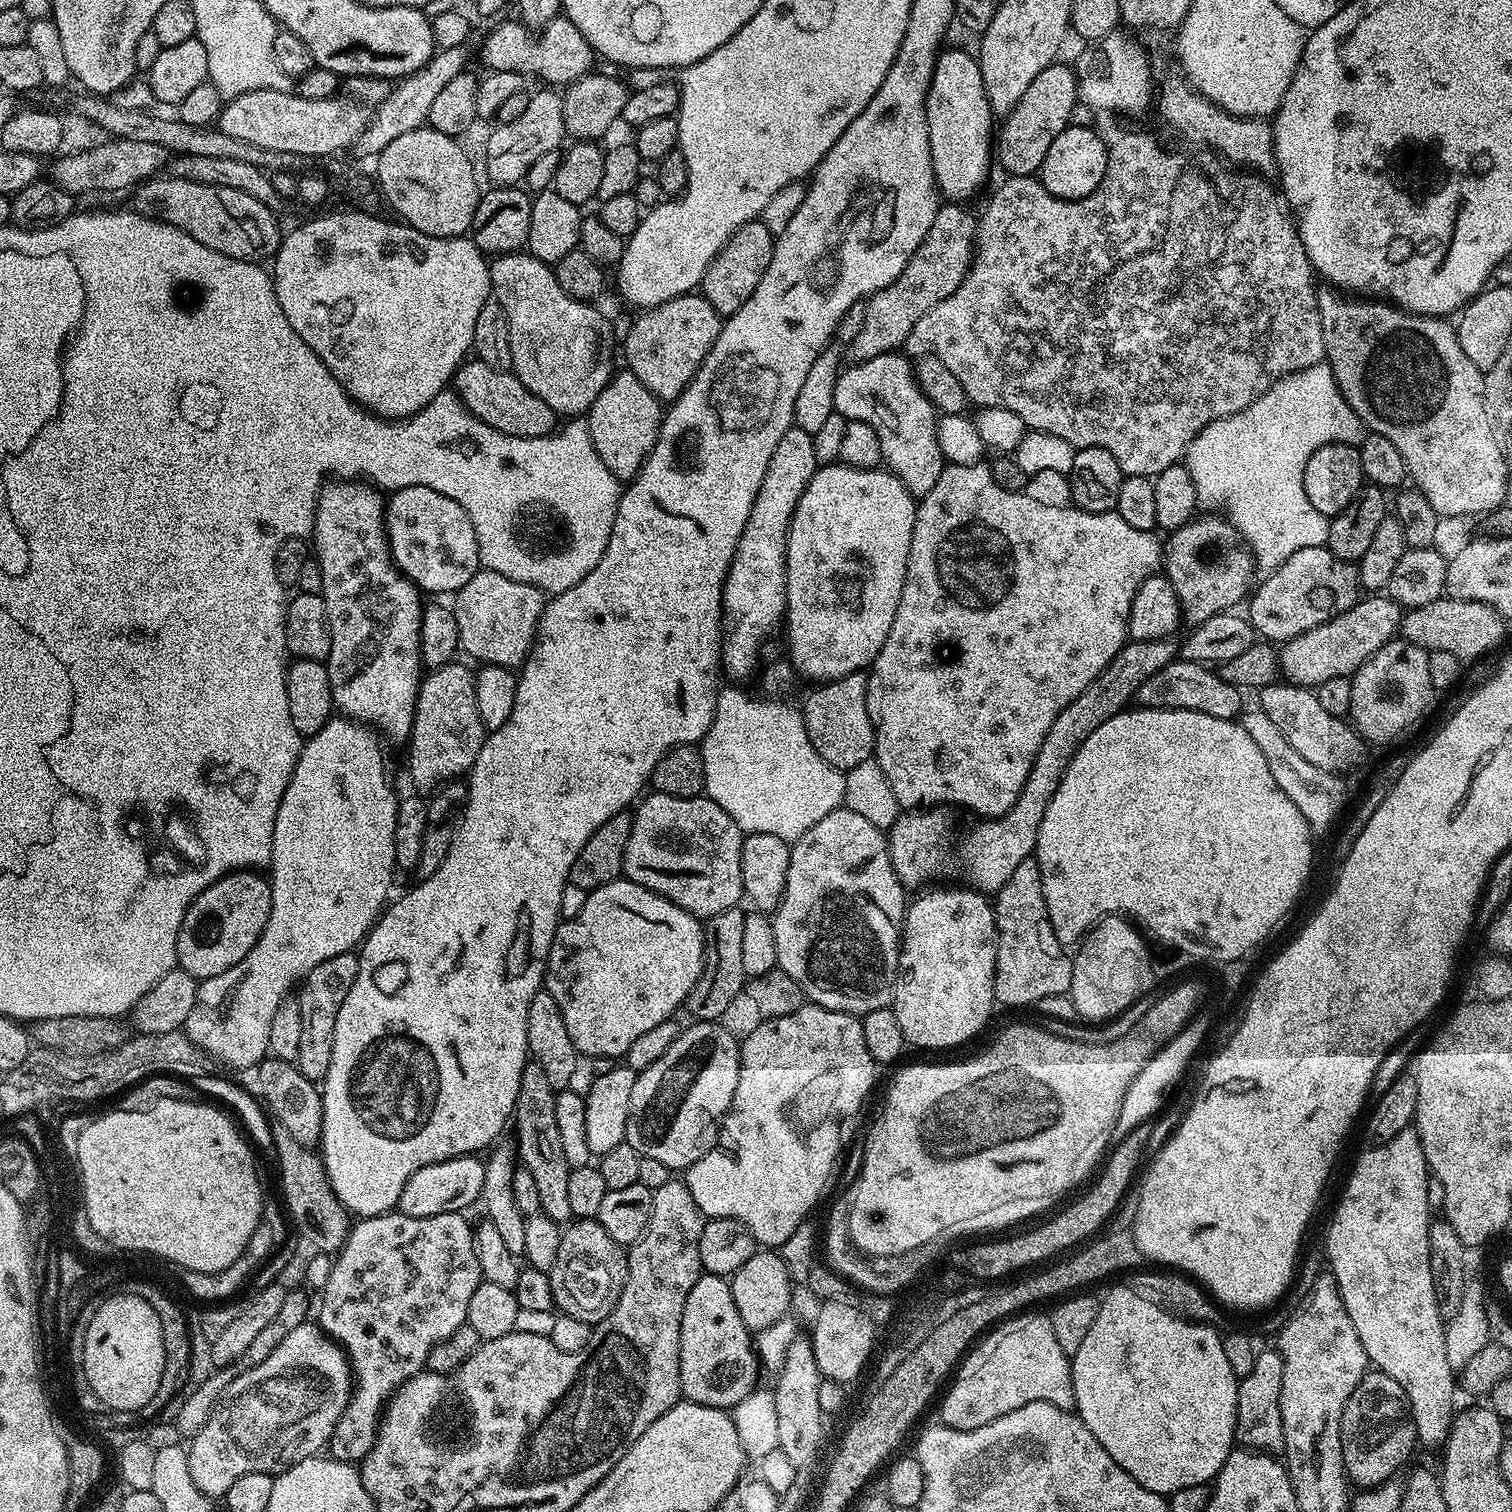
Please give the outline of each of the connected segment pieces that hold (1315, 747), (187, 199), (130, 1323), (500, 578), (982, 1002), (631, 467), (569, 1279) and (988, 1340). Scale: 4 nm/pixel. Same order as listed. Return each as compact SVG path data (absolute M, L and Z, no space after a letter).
M1284 682L1279 686L1259 689L1258 696L1260 696L1259 711L1264 712L1266 718L1270 718L1270 722L1274 722L1274 726L1278 726L1282 738L1286 738L1286 742L1290 742L1290 746L1294 746L1294 750L1298 750L1298 754L1302 754L1302 758L1306 758L1306 762L1310 762L1310 766L1314 766L1320 772L1344 774L1347 768L1352 768L1359 762L1360 755L1363 754L1364 747L1366 747L1365 741L1361 739L1347 719L1327 712L1322 707L1322 702L1318 702L1313 689L1293 686Z
M160 174L143 181L131 196L136 207L133 209L145 220L157 220L174 226L190 234L190 238L199 242L202 248L214 250L218 256L228 256L233 262L271 261L280 249L282 231L276 221L277 213L258 202L258 198L242 194L242 190L206 186L202 182Z
M120 1290L117 1296L108 1296L87 1317L87 1328L84 1332L84 1370L90 1389L113 1412L139 1413L154 1398L158 1386L162 1382L164 1363L166 1362L166 1346L162 1338L162 1322L158 1322L158 1314L154 1314L154 1306L146 1302L146 1298L132 1290Z
M481 570L455 593L454 600L463 655L473 656L481 665L519 669L536 642L536 627L540 625L546 603L545 593L526 582L514 582L497 572Z
M932 886L927 890L921 891L916 901L909 903L907 905L904 914L904 927L902 929L902 935L900 938L900 966L896 974L896 988L892 991L892 1002L891 1007L894 1010L894 1014L898 1014L898 1026L902 1026L902 1034L904 1035L905 1041L909 1045L912 1044L916 1048L952 1048L955 1044L964 1044L967 1042L971 1036L976 1036L984 1028L984 1023L992 1016L992 1008L994 1009L994 993L992 990L992 983L994 982L994 974L996 973L996 910L993 901L989 899L987 895L983 892L977 892L975 888L970 888L967 886L959 886L960 888L936 888L940 886Z
M627 370L617 371L608 385L594 398L586 413L588 433L594 442L594 450L598 450L598 458L606 462L606 470L614 474L621 482L631 481L637 476L644 459L652 453L654 442L660 433L662 404L656 395L638 378Z
M594 1218L577 1219L561 1231L558 1254L547 1273L556 1308L563 1315L595 1326L614 1310L622 1294L628 1277L628 1254L625 1245L614 1242Z
M1013 1315L999 1326L993 1327L979 1341L978 1346L973 1347L963 1357L962 1363L955 1369L954 1379L947 1385L948 1393L947 1388L943 1393L944 1401L943 1396L939 1401L939 1423L943 1427L974 1430L978 1426L986 1426L986 1422L994 1422L994 1418L1002 1418L1002 1414L1010 1414L1010 1410L1018 1410L1018 1406L1026 1406L1026 1402L1050 1402L1059 1408L1075 1409L1072 1362L1062 1350L1062 1346L1058 1346L1058 1338L1054 1338L1051 1319L1047 1315L1024 1315Z

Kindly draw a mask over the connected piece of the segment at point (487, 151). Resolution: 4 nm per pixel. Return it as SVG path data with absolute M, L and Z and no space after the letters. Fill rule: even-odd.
M555 91L532 92L526 102L526 110L515 122L509 124L496 124L493 132L488 136L488 145L484 148L484 168L488 171L488 176L492 179L491 183L496 186L516 186L523 181L524 175L534 166L537 158L542 158L542 154L550 154L557 151L565 143L566 133L562 122L562 102L560 96Z

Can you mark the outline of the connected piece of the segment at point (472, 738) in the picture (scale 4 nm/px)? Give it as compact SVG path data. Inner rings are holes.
M460 663L431 669L420 681L412 734L406 741L408 776L420 794L431 794L448 781L471 772L474 758L478 758L478 750L484 745L486 729L474 698L476 678L473 669Z

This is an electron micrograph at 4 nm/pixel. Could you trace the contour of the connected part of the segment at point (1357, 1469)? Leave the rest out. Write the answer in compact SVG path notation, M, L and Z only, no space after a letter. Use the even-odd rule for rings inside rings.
M1379 1370L1364 1373L1362 1382L1358 1382L1342 1410L1340 1441L1344 1475L1360 1490L1377 1488L1393 1479L1396 1471L1411 1458L1412 1451L1418 1448L1418 1441L1410 1402L1402 1386L1398 1386L1390 1374Z

